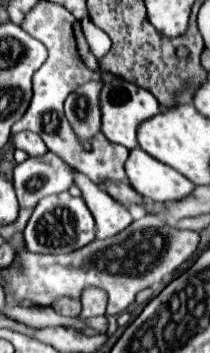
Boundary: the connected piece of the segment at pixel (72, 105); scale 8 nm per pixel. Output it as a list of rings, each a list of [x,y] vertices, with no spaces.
[[[88,82],[80,86],[76,92],[72,92],[64,104],[66,118],[72,130],[80,136],[84,148],[88,148],[90,140],[100,132],[100,88],[102,82]]]

